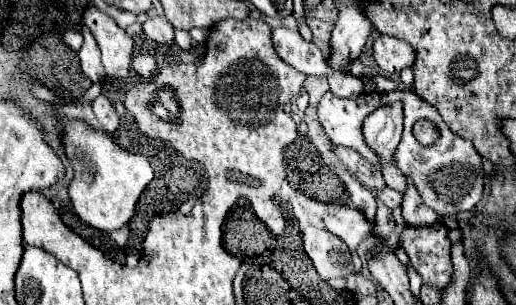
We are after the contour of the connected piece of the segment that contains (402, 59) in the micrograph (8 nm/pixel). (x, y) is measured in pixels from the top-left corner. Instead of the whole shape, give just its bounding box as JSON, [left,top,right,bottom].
[373,35,415,73]

